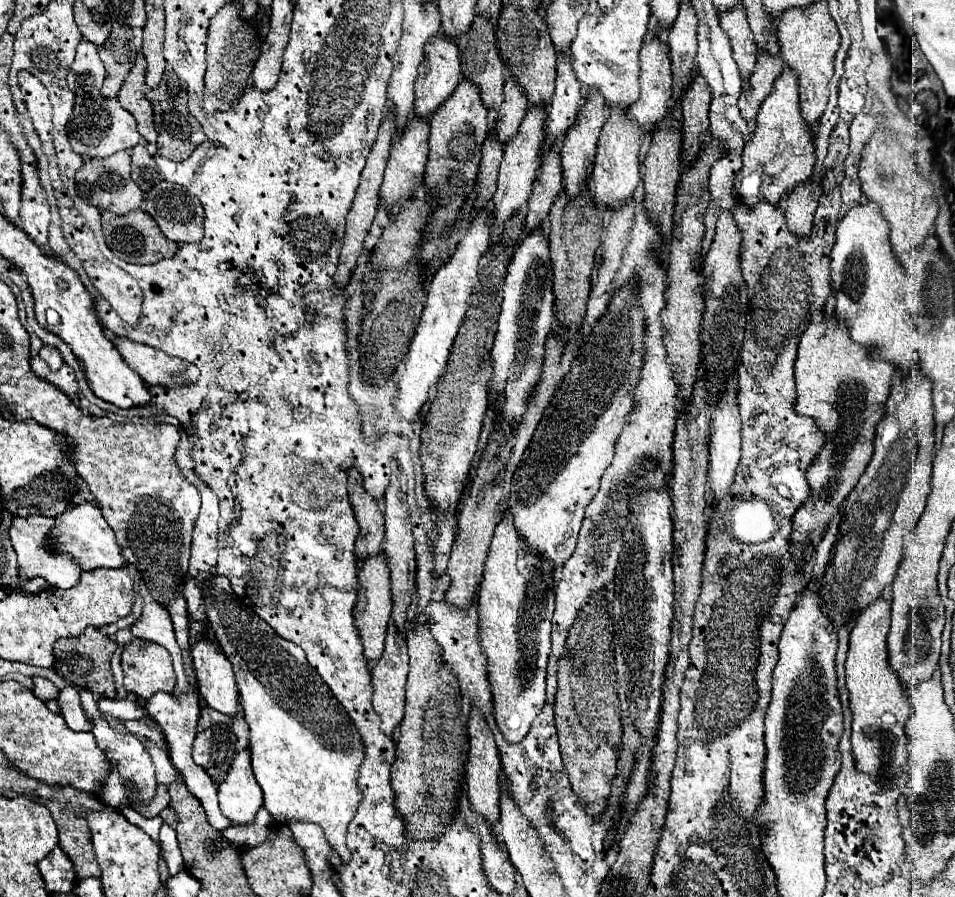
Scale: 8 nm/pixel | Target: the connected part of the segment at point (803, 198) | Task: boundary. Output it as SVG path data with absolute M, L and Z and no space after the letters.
M803 183L803 187L799 187L799 191L793 191L787 199L785 199L785 223L787 229L801 237L801 239L809 239L811 229L813 229L813 213L817 209L817 201L821 197L821 185L819 183Z

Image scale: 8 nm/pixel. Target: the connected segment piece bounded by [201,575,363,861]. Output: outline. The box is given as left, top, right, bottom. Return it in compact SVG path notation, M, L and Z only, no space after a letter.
M211 575L207 581L203 581L201 591L205 591L205 613L215 633L215 639L219 641L237 675L241 707L251 731L249 747L253 773L265 795L263 807L275 821L281 823L299 821L321 825L329 845L339 853L341 861L347 861L349 851L345 847L345 833L361 801L361 791L355 783L355 775L359 763L363 761L363 745L355 725L347 717L341 703L327 689L323 679L309 667L303 651L295 643L281 639L259 615L243 605L235 597L225 577Z

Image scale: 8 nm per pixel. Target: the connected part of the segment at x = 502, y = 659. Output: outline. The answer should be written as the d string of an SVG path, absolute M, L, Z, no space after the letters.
M505 513L503 521L497 525L483 581L479 585L479 645L487 657L487 681L493 695L493 717L503 733L507 743L521 743L531 729L531 723L541 713L545 705L545 671L547 657L551 651L551 615L553 615L553 579L551 563L547 559L527 551L525 543L517 537L517 531L511 523L511 513Z

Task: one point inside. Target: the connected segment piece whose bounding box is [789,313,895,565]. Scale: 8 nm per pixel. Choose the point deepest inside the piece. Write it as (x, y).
(841, 387)

